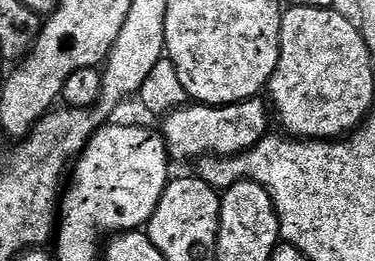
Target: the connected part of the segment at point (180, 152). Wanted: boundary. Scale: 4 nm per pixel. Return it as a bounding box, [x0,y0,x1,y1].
[161,98,268,161]

